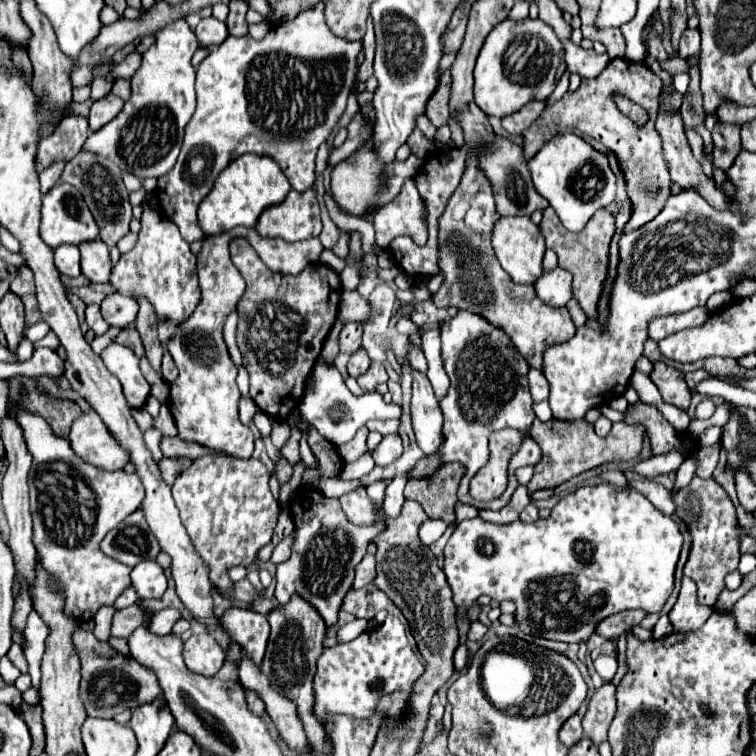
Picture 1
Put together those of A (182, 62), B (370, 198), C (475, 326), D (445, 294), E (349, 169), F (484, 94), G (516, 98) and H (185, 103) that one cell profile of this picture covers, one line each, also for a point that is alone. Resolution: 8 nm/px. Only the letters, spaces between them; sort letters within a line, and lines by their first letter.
A H
B E
C
D
F G

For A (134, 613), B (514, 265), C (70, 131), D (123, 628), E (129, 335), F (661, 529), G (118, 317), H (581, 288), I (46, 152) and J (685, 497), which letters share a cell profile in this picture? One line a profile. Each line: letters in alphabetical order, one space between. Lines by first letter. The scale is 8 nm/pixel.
A D
B
C I
E
F
G
H
J

